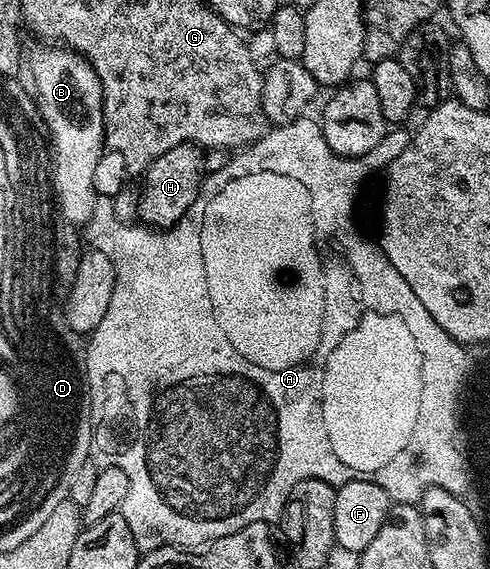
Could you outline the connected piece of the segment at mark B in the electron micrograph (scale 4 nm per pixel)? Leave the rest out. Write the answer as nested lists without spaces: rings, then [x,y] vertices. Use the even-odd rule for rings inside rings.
[[[41,45],[29,59],[29,71],[33,74],[32,90],[35,92],[37,111],[53,138],[51,148],[51,191],[55,196],[55,207],[69,223],[83,225],[93,216],[98,193],[95,189],[95,165],[105,146],[105,98],[101,82],[84,55],[64,45]]]

